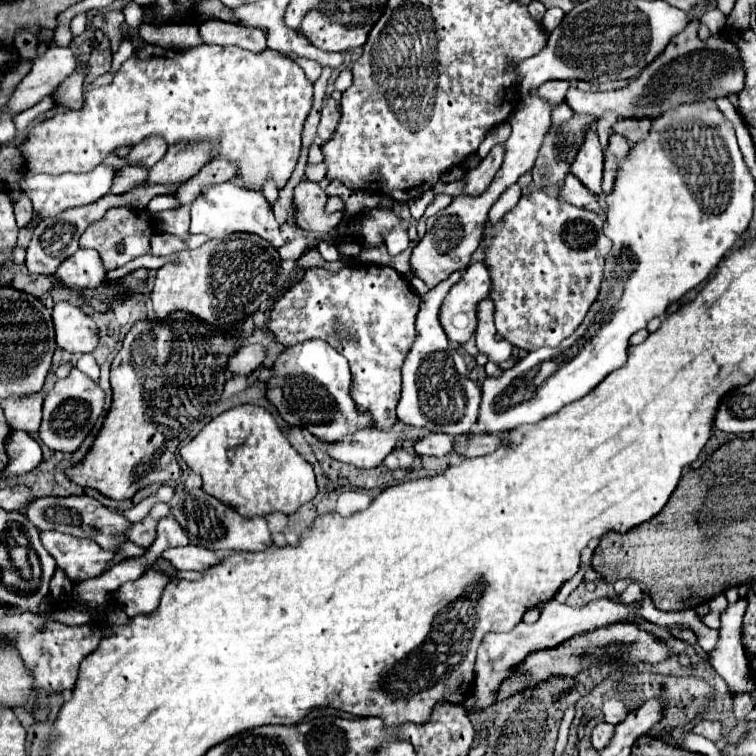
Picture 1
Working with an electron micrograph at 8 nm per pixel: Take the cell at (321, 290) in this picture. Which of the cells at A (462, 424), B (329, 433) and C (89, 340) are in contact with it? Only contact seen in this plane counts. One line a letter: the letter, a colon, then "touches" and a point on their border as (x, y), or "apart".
A: touches (410, 349)
B: touches (347, 362)
C: apart

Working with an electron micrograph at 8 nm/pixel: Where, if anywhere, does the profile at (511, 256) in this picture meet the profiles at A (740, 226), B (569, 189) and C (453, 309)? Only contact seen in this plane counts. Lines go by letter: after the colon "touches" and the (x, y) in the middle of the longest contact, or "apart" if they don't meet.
A: touches (596, 298)
B: touches (577, 205)
C: touches (489, 274)

